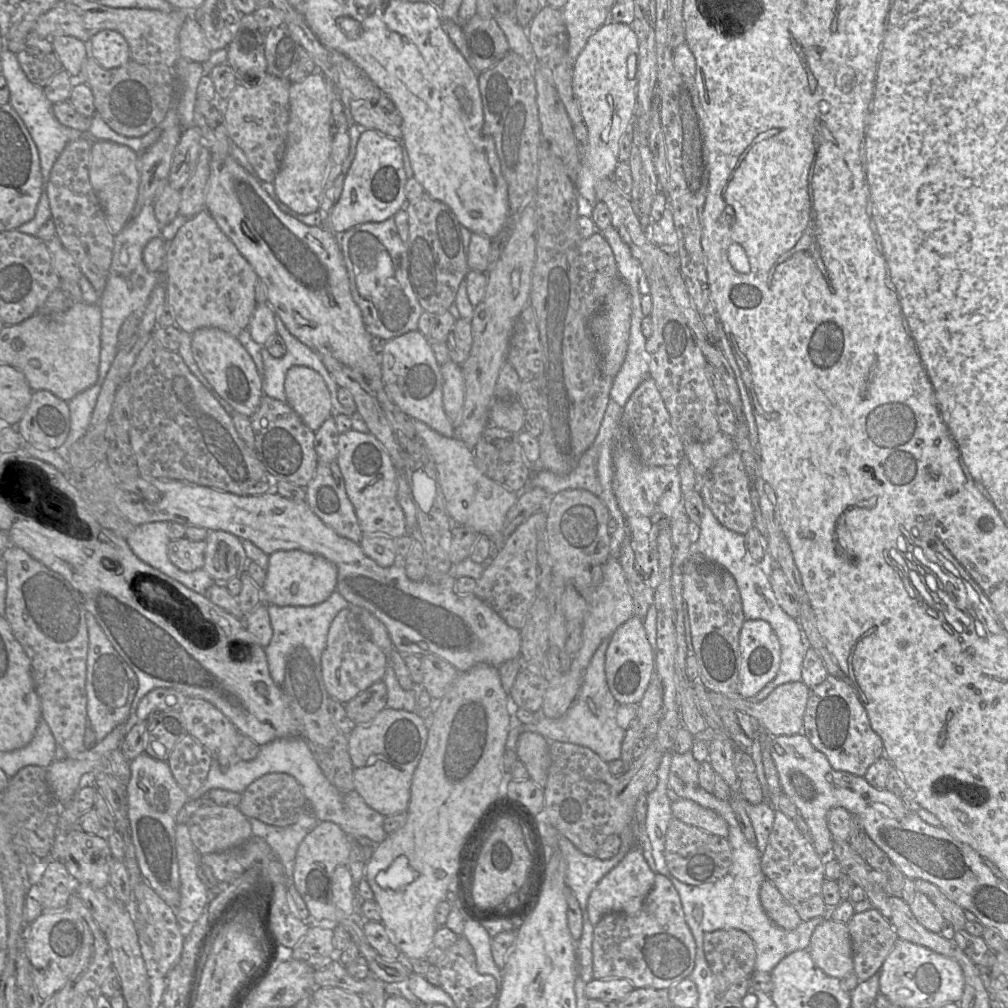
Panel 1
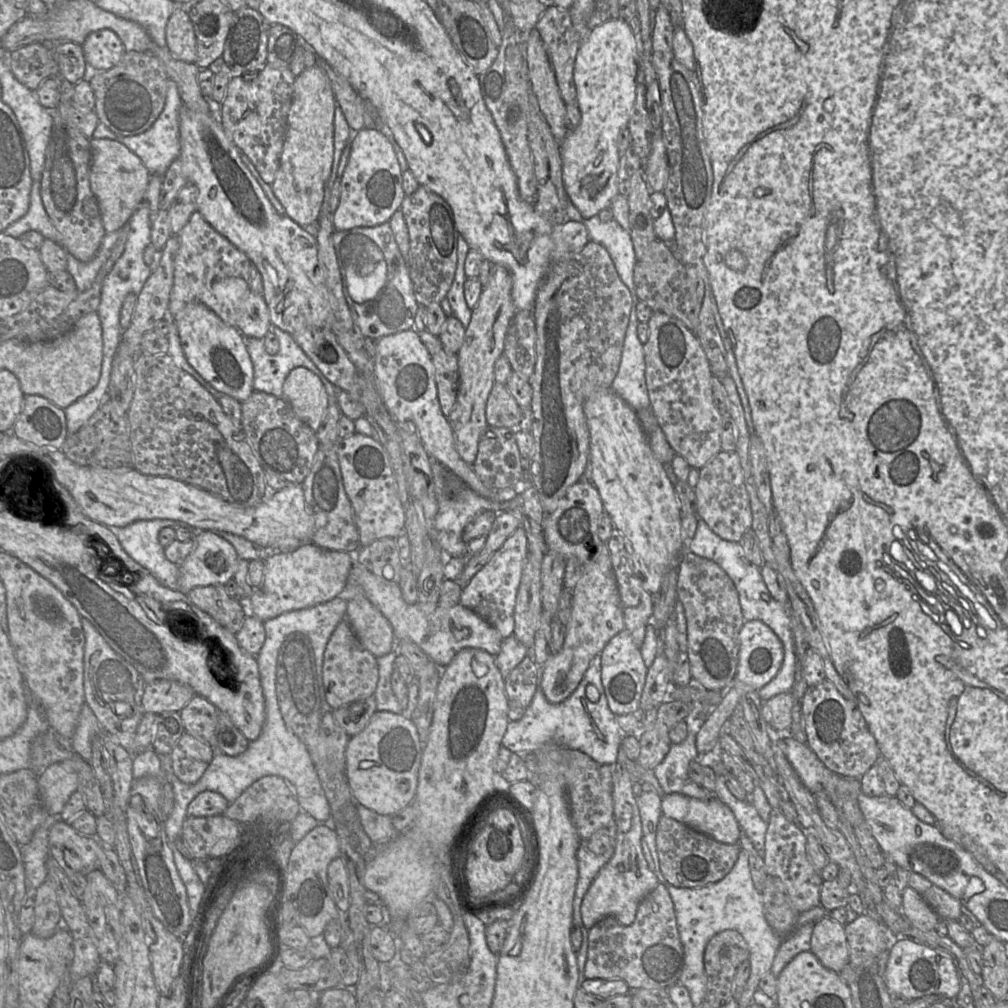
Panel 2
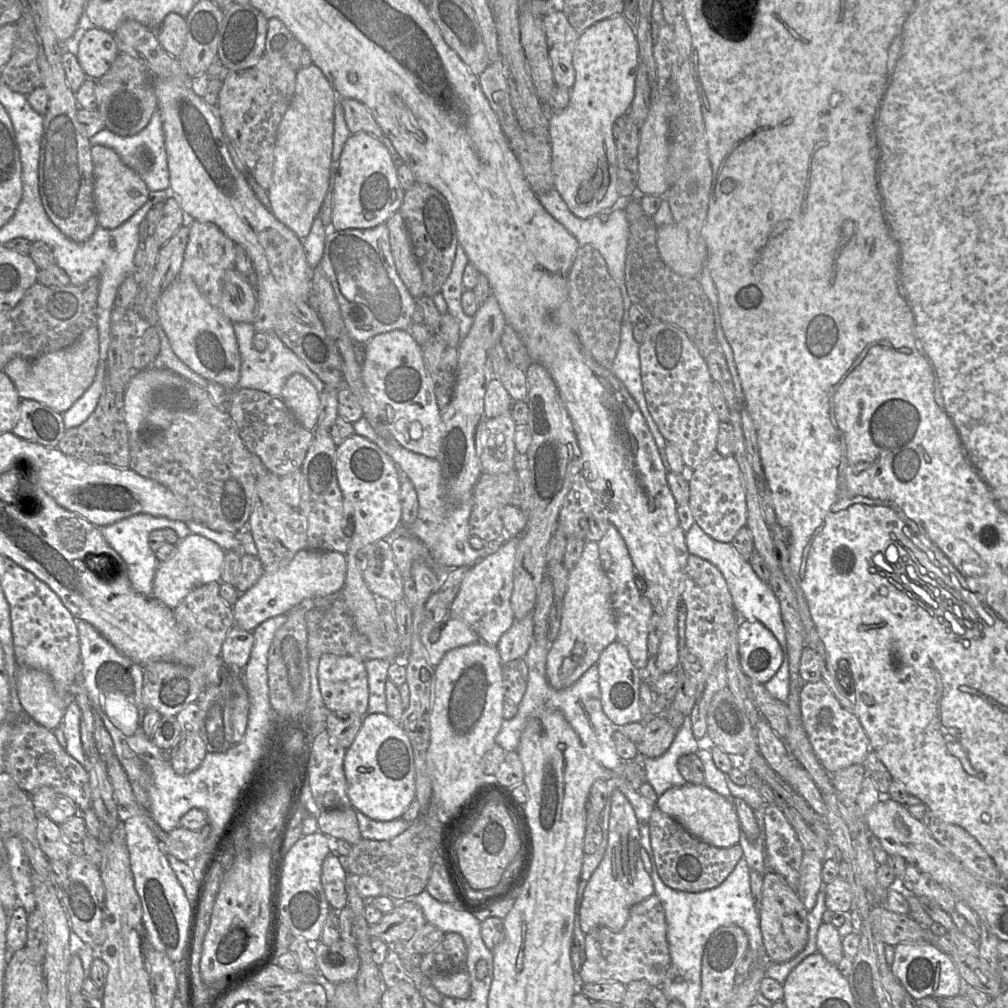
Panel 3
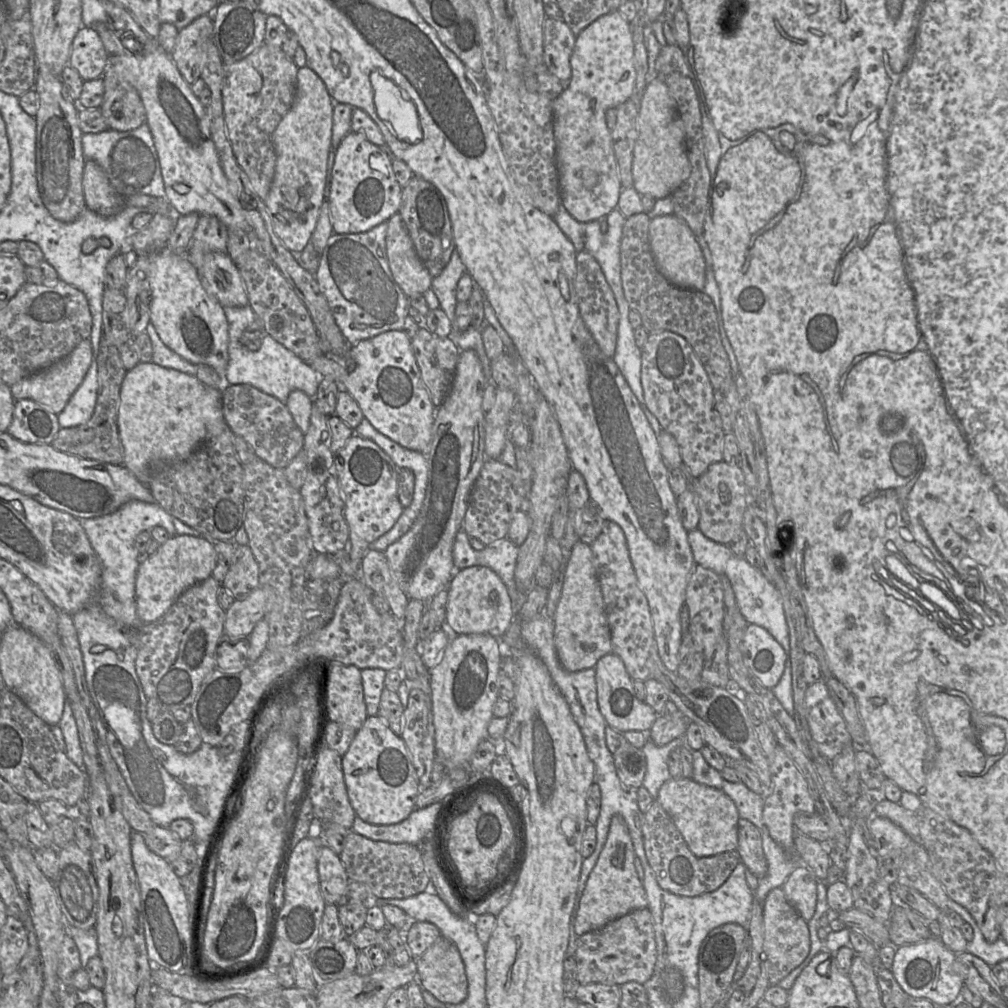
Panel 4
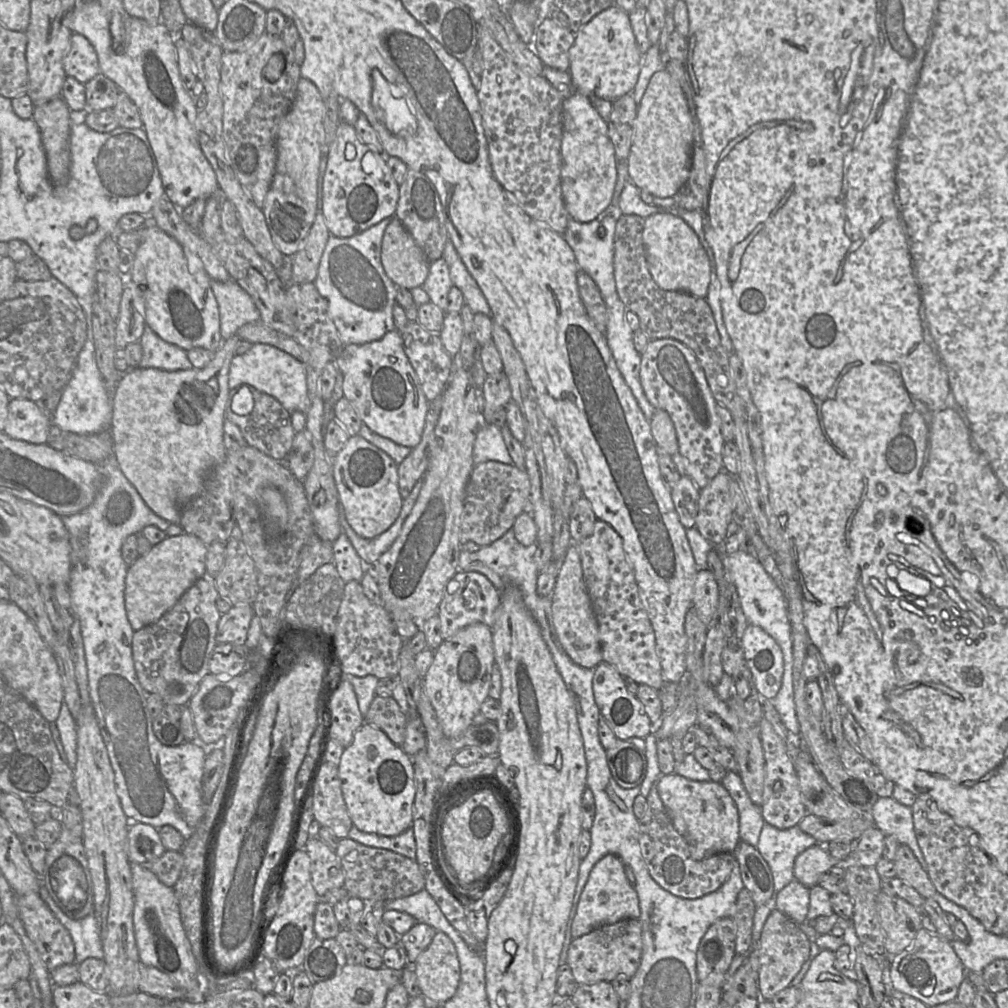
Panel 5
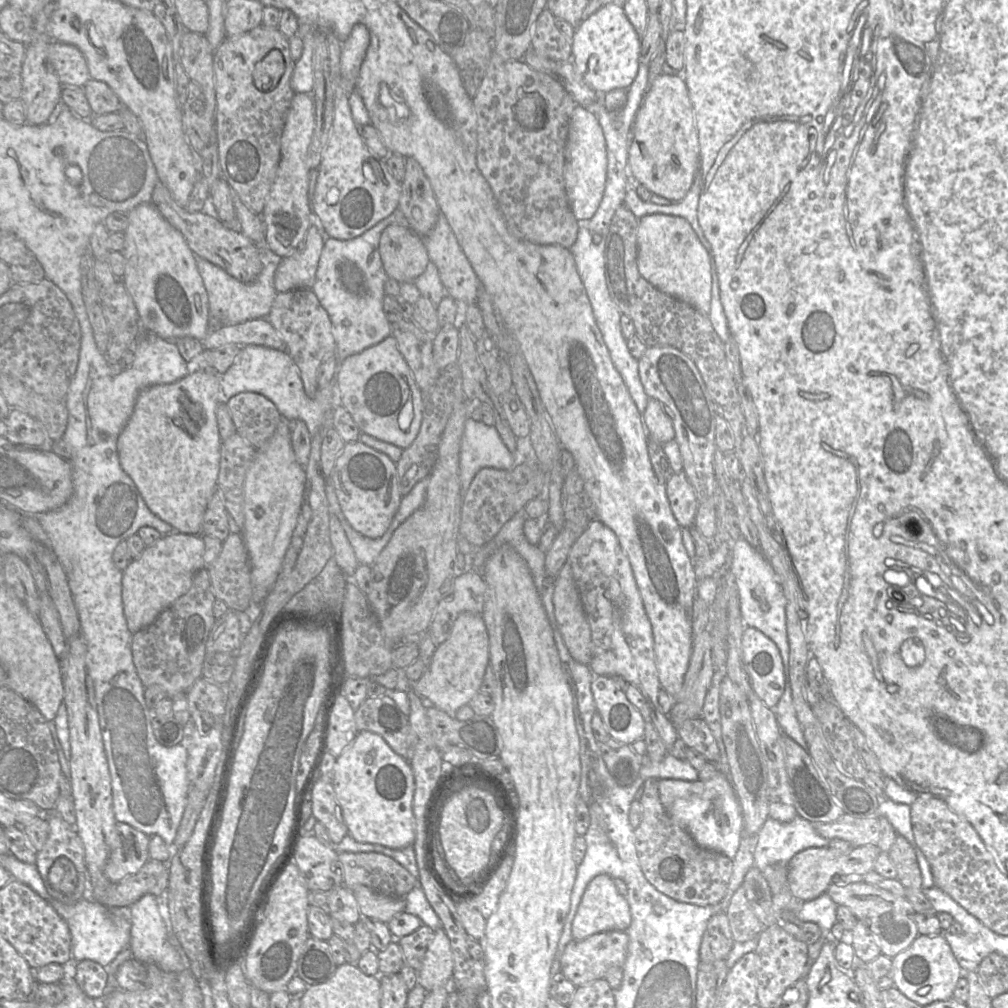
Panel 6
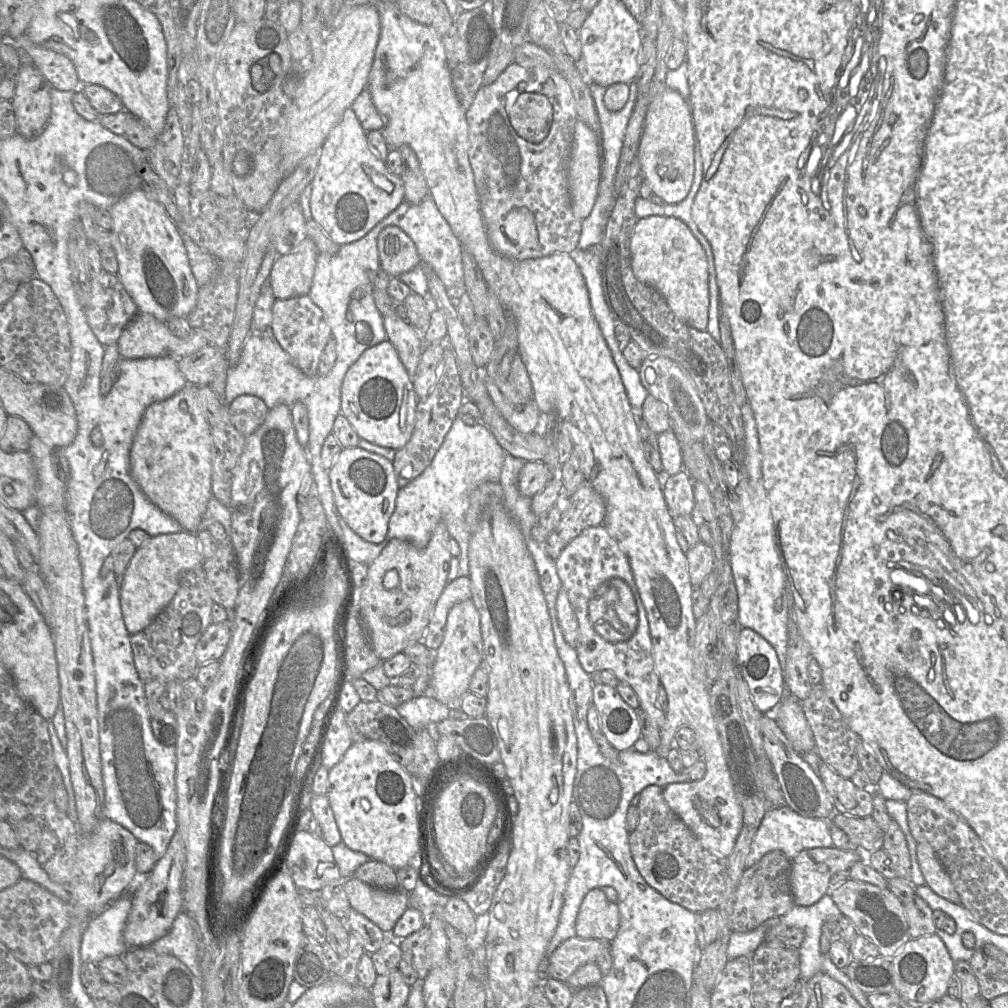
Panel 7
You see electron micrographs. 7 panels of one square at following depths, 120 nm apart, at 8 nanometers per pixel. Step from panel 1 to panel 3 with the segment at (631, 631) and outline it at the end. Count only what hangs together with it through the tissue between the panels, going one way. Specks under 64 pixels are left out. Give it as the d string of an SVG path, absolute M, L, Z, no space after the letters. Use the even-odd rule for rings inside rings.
M617 640L612 642L602 651L597 665L602 708L608 718L616 726L632 722L645 723L646 720L640 710L639 698L644 672L633 665L627 648Z

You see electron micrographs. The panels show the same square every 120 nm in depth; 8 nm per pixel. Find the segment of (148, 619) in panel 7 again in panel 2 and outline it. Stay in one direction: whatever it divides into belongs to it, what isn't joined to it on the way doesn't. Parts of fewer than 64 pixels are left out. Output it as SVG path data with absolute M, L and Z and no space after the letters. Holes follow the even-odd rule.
M197 531L193 541L193 550L179 566L178 591L189 593L195 587L225 585L233 579L239 557L235 548L226 539L212 531Z

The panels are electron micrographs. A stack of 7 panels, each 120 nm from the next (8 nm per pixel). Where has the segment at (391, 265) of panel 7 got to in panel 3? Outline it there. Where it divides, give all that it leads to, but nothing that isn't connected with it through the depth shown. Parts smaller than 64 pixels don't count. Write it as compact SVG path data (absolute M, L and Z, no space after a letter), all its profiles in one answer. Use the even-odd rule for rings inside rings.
M400 212L394 213L385 224L389 231L390 247L396 271L410 295L418 300L424 295L422 273Z

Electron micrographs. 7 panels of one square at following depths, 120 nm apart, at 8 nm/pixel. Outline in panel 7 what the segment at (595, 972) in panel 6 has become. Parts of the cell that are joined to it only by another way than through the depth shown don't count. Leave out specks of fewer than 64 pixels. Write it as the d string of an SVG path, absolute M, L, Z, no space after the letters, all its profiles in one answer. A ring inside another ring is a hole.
M579 937L566 940L550 956L547 975L565 982L581 966L596 962L604 949L610 949L610 942Z

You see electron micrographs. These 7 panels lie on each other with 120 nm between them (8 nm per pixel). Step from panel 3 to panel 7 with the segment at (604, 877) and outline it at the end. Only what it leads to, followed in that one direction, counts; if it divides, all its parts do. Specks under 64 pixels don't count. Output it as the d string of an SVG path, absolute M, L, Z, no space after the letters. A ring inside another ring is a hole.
M601 888L590 890L584 897L576 919L576 937L612 941L620 927L617 903L606 897Z

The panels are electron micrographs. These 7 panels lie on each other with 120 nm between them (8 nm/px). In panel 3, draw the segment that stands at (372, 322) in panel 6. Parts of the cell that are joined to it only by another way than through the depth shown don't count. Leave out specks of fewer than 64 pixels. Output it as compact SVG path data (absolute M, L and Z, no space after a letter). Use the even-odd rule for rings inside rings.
M385 223L368 229L328 229L320 266L332 285L346 331L354 343L366 343L375 335L392 330L407 330L412 324L417 300L410 295L396 271Z

